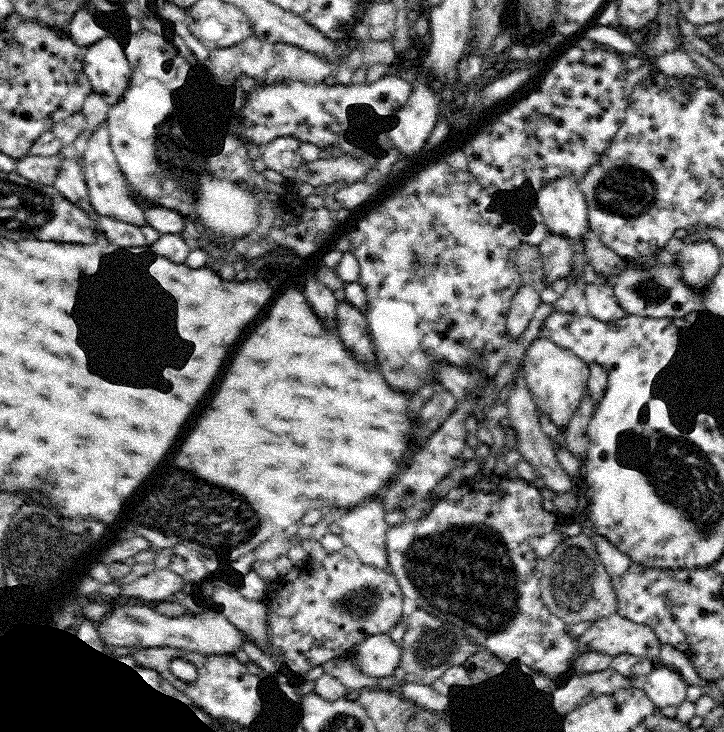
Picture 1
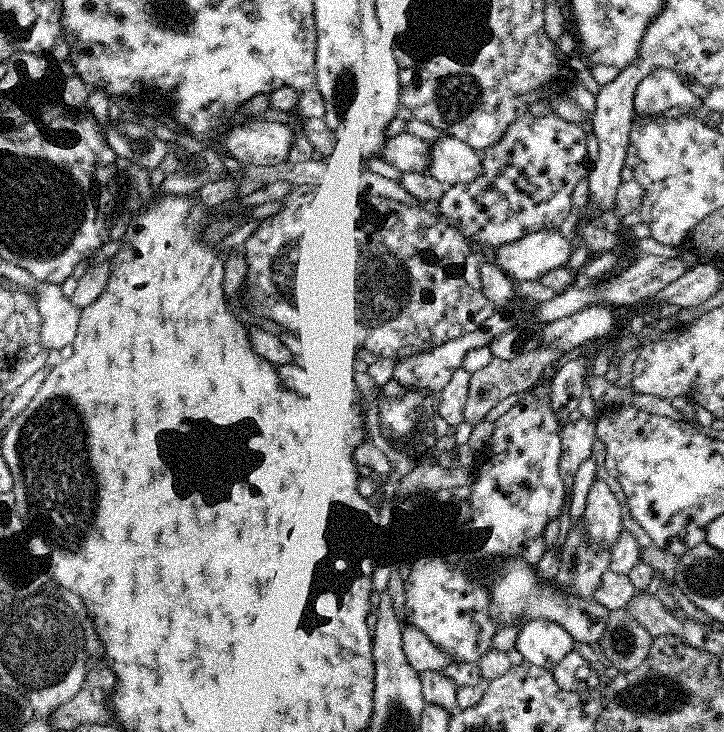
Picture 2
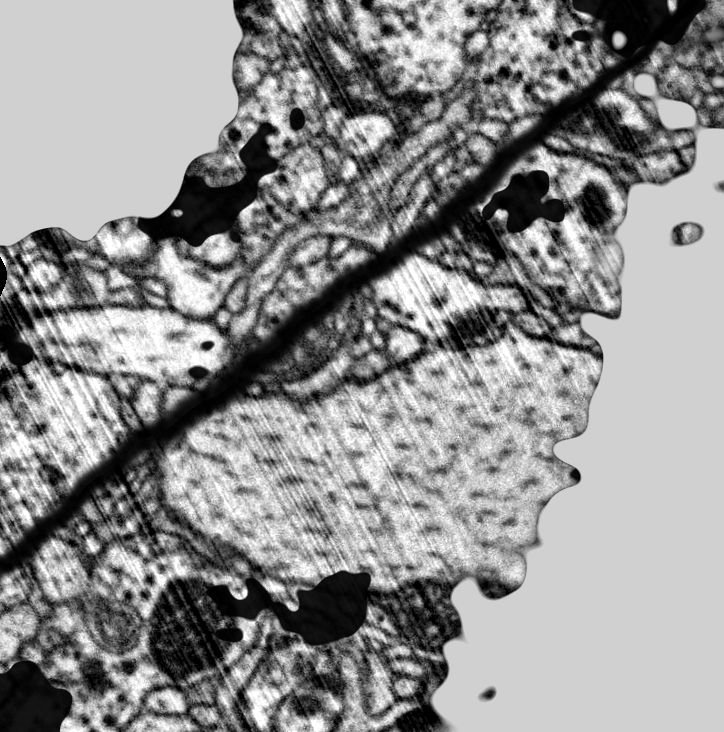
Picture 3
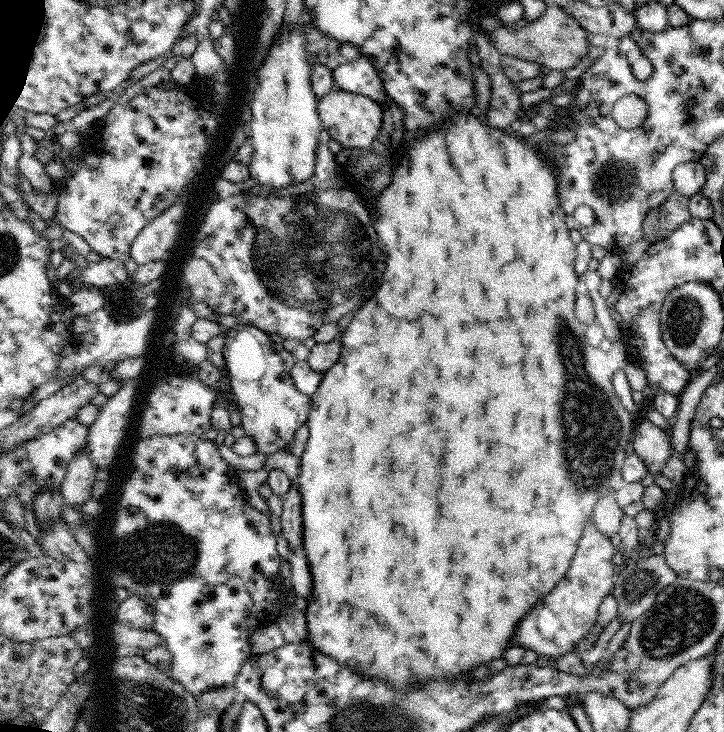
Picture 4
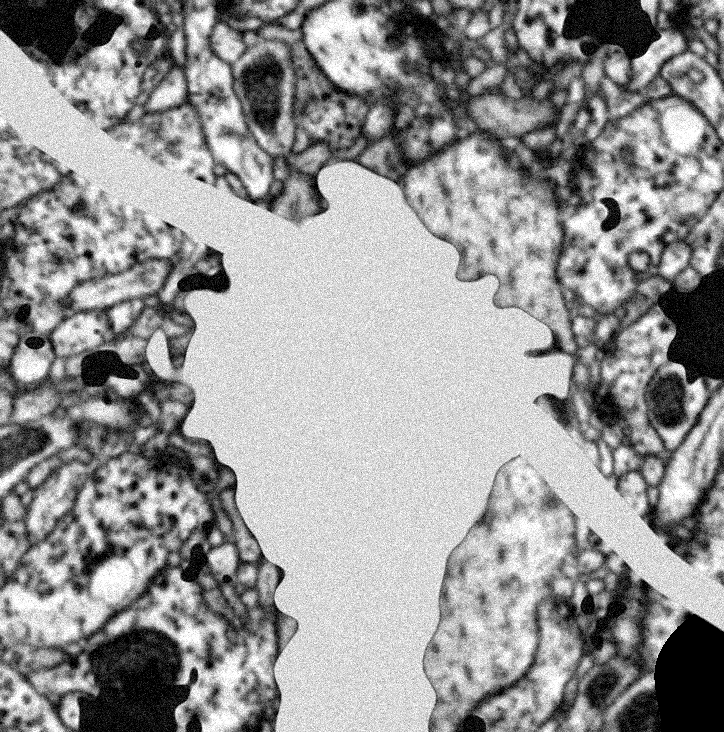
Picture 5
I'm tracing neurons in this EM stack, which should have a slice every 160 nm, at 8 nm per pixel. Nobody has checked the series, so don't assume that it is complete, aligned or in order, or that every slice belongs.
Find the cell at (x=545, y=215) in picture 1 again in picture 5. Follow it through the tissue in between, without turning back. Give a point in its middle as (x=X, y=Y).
(x=148, y=280)

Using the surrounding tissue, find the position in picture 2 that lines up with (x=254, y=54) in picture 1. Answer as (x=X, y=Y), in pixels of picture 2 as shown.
(x=571, y=498)

